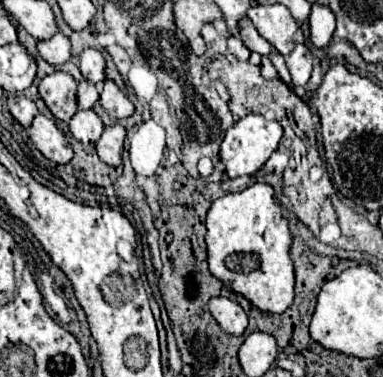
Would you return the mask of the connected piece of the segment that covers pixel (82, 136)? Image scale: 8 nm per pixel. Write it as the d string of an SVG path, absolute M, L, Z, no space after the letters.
M88 109L88 111L76 111L74 117L68 121L68 129L74 139L82 143L96 143L104 131L104 125L100 117Z

